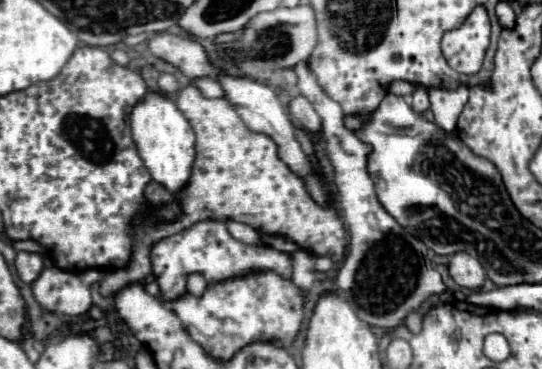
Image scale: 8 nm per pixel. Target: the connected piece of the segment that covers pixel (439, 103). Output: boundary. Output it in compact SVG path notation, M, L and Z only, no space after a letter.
M460 86L454 92L442 88L430 88L430 104L432 104L430 110L434 112L434 122L446 132L454 132L466 100L468 100L466 86Z

